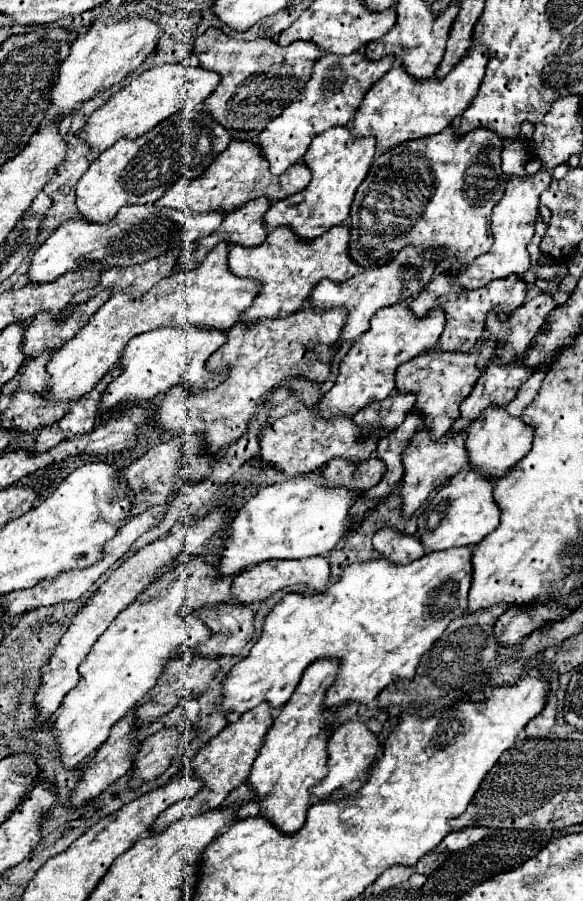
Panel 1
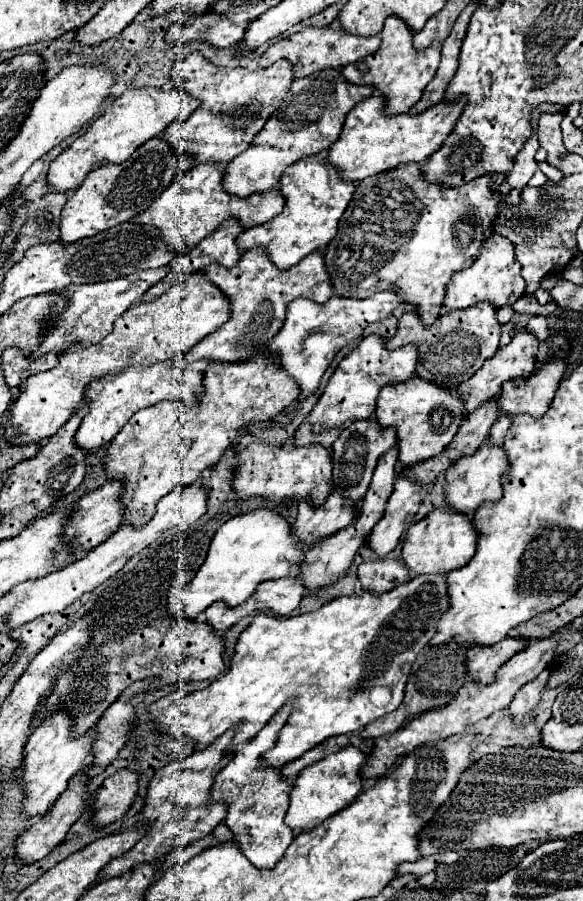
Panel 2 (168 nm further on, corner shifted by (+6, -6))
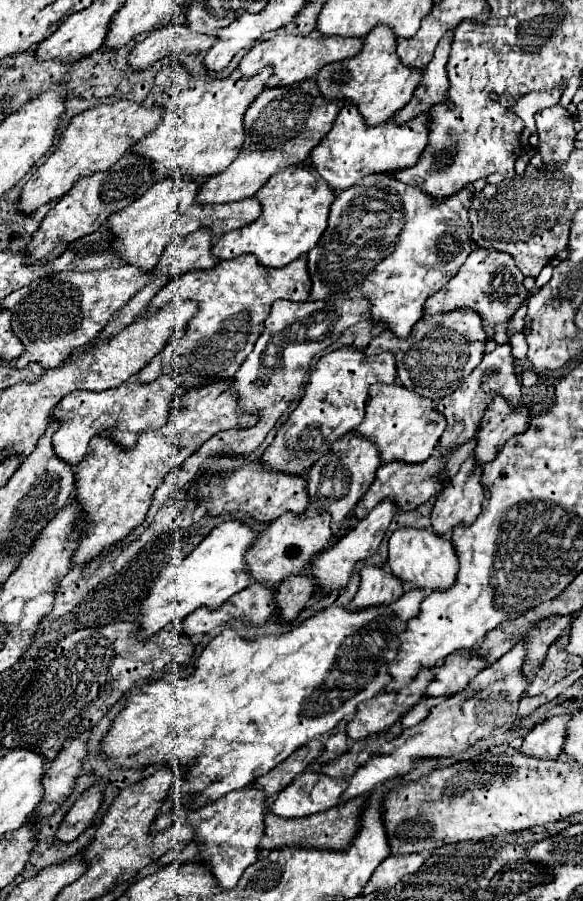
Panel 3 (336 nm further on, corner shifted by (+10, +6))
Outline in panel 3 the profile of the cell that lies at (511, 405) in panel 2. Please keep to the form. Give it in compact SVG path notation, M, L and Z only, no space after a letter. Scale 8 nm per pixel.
M493 396L477 432L477 460L481 464L493 460L505 440L529 428L529 418L531 410L527 406L517 404L517 408L513 408L505 396Z

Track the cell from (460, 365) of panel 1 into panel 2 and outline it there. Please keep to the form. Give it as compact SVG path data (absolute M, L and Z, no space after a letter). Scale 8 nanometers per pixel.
M411 378L401 384L381 388L377 398L375 420L381 428L395 428L401 466L413 466L417 462L437 456L453 440L461 426L461 398L457 392L445 392L421 378Z

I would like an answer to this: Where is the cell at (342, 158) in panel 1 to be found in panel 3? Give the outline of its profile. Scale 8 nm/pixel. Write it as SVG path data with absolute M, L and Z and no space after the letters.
M297 164L293 168L283 168L281 172L273 174L265 186L259 188L257 198L261 200L261 216L225 236L217 238L213 246L213 254L221 260L229 260L241 254L255 254L259 264L269 268L281 268L293 262L297 256L307 254L321 238L327 228L329 206L335 200L335 192L319 180L319 174L309 164Z

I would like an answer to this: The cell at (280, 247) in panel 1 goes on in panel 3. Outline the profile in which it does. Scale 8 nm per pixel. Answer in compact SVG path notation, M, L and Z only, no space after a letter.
M245 254L233 260L221 260L209 272L187 272L185 276L171 280L151 300L149 308L157 310L169 300L183 298L197 300L199 314L189 322L185 332L173 334L169 338L165 348L139 372L139 380L151 382L161 374L173 374L187 390L199 384L205 386L215 380L233 378L265 330L271 304L279 298L305 302L309 300L309 288L311 280L305 256L297 258L285 268L265 268L263 264L257 264L253 254Z

